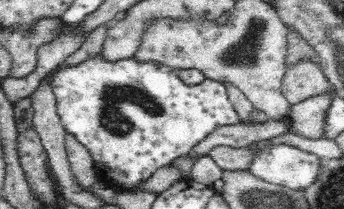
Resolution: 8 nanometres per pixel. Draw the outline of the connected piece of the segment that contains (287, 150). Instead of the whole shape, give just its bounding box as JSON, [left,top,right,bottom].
[245,138,321,190]

